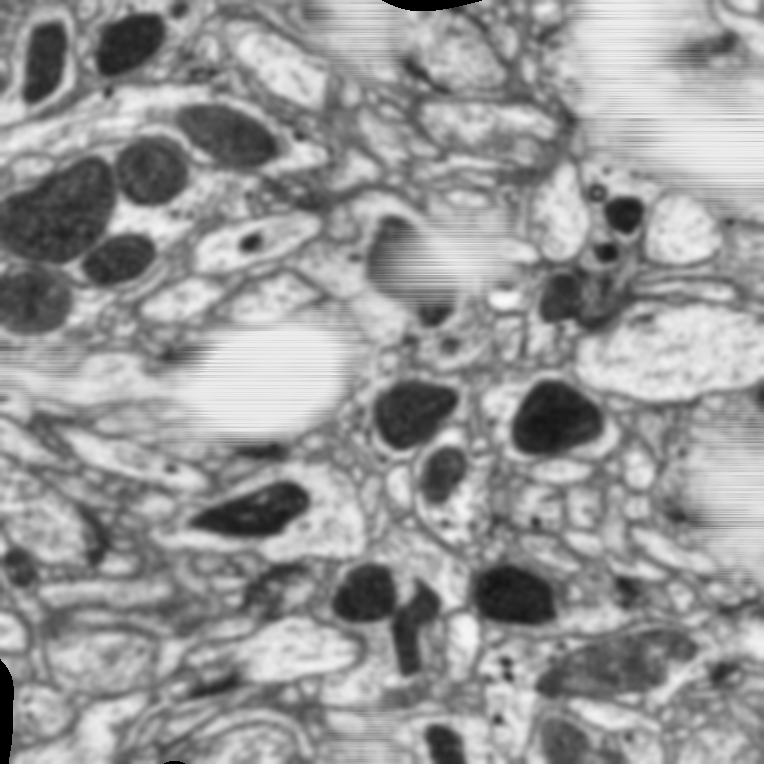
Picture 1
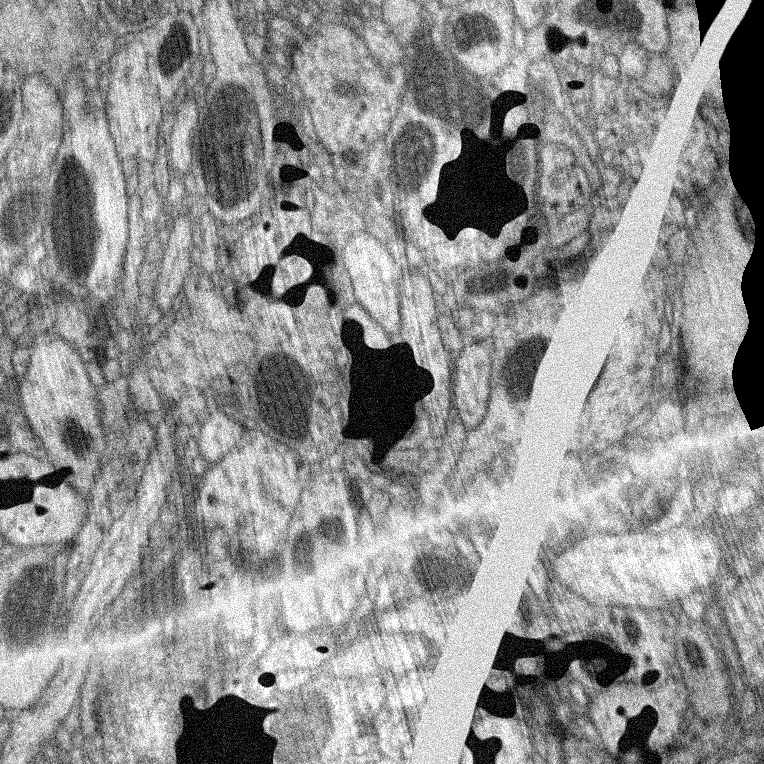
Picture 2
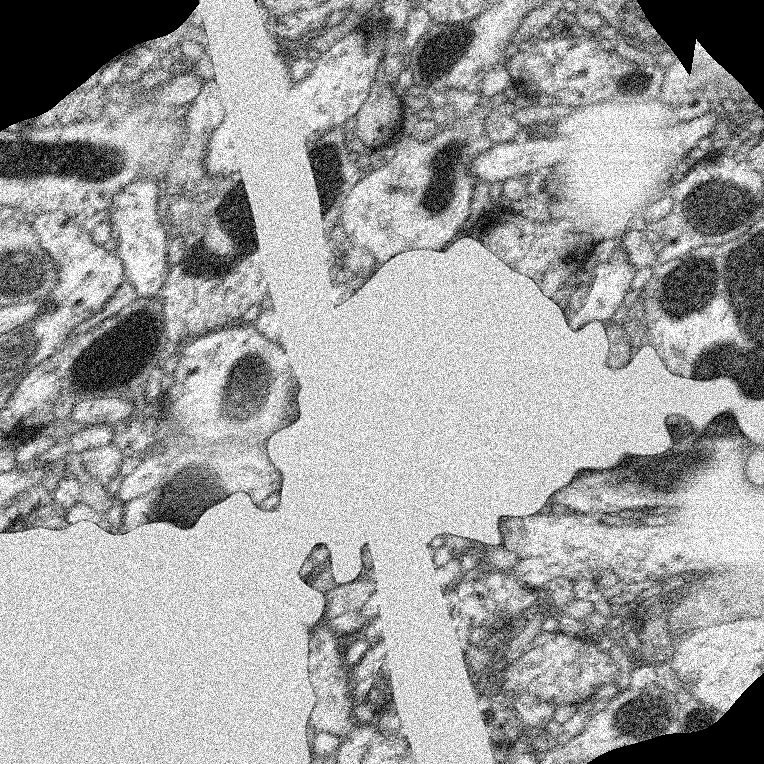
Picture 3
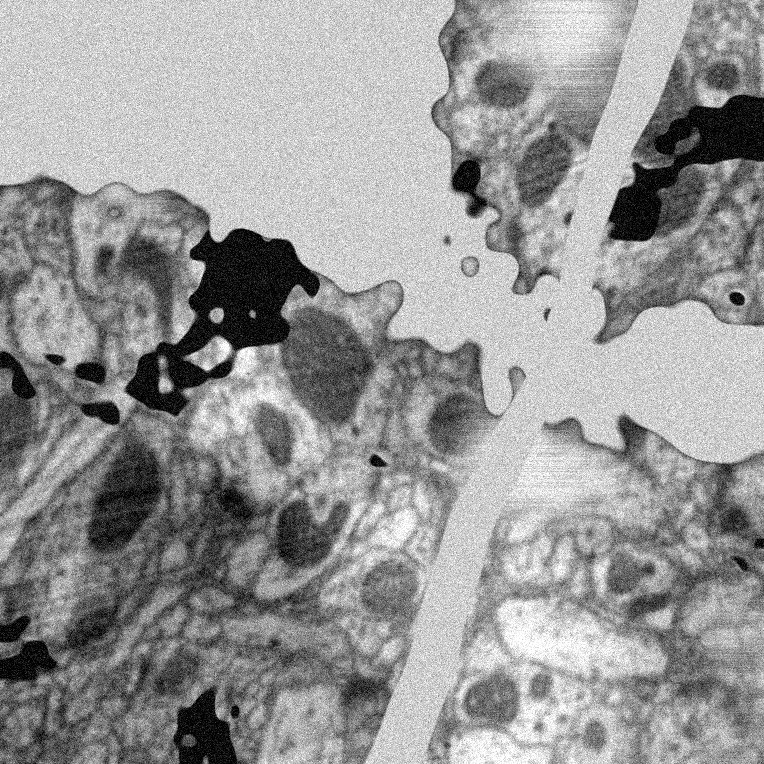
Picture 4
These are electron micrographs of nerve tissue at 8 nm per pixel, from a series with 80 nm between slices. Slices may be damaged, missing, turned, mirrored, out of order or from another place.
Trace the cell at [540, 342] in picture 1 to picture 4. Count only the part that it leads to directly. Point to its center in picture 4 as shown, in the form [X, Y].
[396, 531]

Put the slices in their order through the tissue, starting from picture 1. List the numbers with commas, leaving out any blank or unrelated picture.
1, 3, 4, 2

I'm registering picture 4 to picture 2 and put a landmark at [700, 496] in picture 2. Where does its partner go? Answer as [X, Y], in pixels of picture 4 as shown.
[682, 620]

